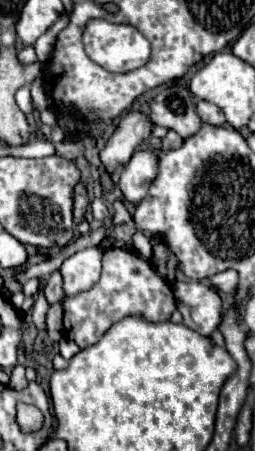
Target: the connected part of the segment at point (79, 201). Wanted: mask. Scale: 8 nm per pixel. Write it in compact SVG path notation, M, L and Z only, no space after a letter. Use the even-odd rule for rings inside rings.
M78 184L78 188L74 190L74 222L80 224L86 216L86 208L88 208L90 200L88 200L88 190L86 184Z

